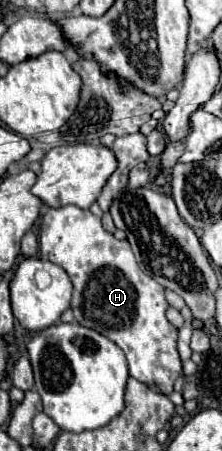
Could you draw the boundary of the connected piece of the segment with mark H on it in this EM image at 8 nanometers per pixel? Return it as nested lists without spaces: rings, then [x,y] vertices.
[[[65,205],[61,209],[47,209],[43,215],[39,251],[41,259],[63,267],[71,277],[75,321],[117,343],[127,357],[129,375],[145,383],[151,391],[169,397],[173,381],[181,371],[177,329],[165,319],[169,305],[163,297],[163,287],[137,267],[129,243],[117,241],[105,231],[101,219],[89,209]]]

